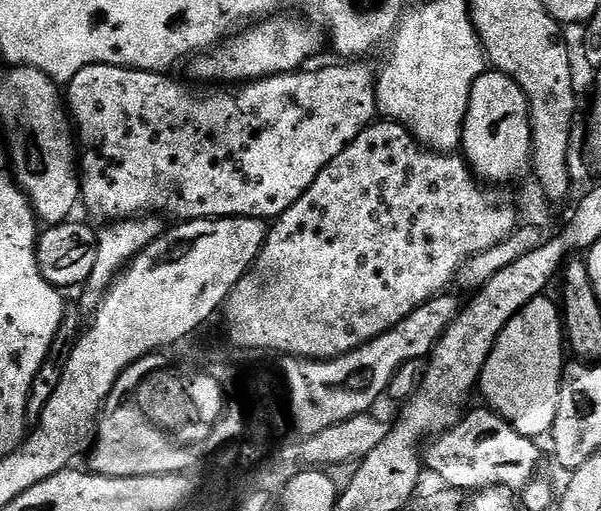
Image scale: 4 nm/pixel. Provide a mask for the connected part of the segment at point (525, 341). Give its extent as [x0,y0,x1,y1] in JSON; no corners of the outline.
[478,296,566,440]

